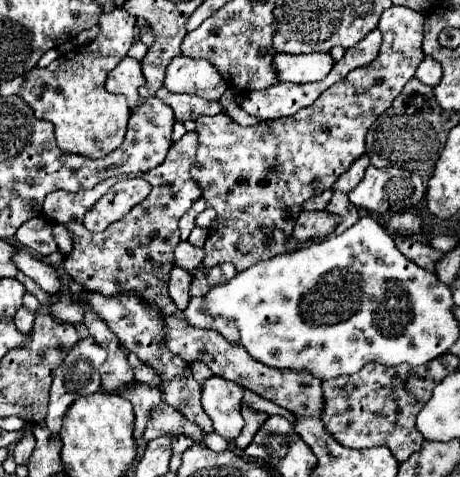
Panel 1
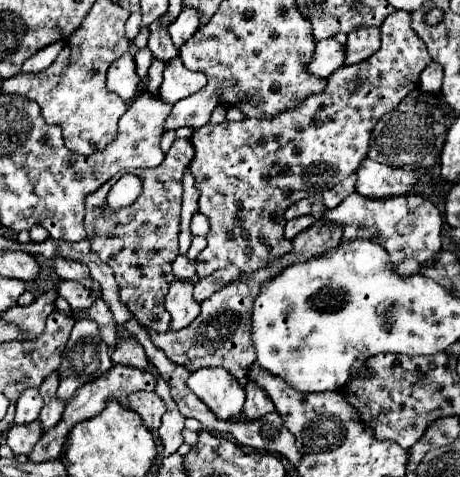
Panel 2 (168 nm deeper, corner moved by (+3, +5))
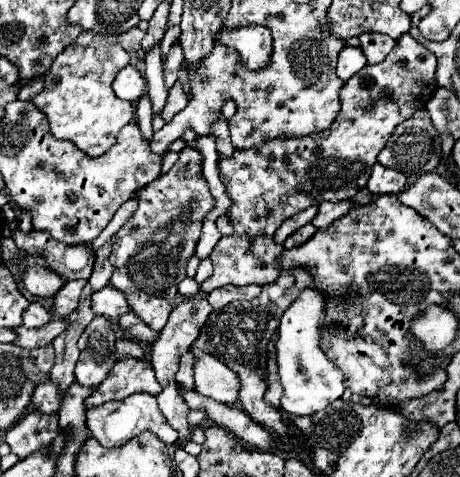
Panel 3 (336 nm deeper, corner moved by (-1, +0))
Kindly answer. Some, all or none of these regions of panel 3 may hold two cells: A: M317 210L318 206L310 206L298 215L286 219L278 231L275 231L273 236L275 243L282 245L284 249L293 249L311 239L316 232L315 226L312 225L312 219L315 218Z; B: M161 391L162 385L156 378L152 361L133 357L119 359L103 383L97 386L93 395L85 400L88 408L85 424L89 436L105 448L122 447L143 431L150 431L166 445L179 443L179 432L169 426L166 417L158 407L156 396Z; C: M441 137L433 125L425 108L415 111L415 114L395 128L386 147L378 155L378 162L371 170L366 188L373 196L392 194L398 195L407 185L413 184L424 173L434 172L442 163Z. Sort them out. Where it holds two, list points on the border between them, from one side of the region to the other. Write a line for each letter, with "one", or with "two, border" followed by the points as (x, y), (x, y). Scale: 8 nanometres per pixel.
A: two, border (311, 223), (307, 222), (300, 226), (282, 244)
B: two, border (155, 396), (149, 392), (135, 392), (120, 400), (112, 399), (88, 408)
C: two, border (378, 162), (400, 170), (405, 175), (408, 184)

